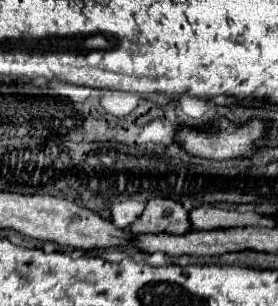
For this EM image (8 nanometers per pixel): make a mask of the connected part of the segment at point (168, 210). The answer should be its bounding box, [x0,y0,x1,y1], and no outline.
[131,198,191,234]

